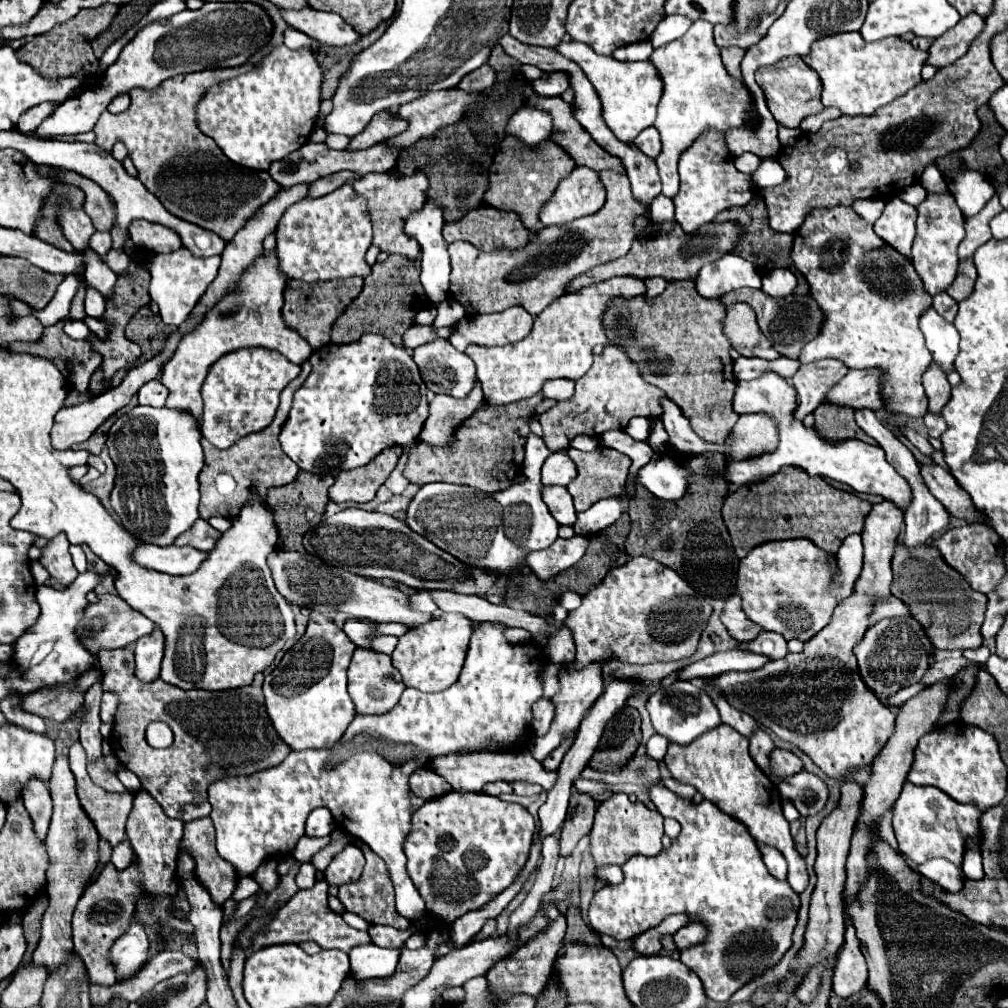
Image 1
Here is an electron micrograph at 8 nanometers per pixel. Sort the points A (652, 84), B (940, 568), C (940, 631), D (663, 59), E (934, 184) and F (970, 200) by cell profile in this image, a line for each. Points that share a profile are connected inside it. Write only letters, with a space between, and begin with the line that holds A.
A
B C
D
E
F

